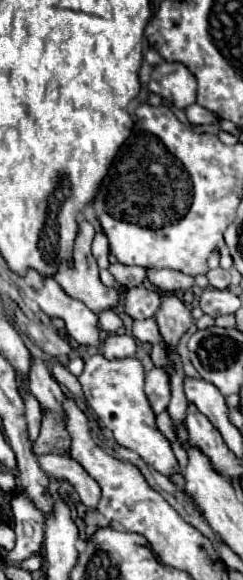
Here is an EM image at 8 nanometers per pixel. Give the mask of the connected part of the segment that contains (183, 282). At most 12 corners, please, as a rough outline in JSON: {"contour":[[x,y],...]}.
{"contour":[[148,268],[148,280],[160,290],[188,290],[194,278],[176,270]]}

